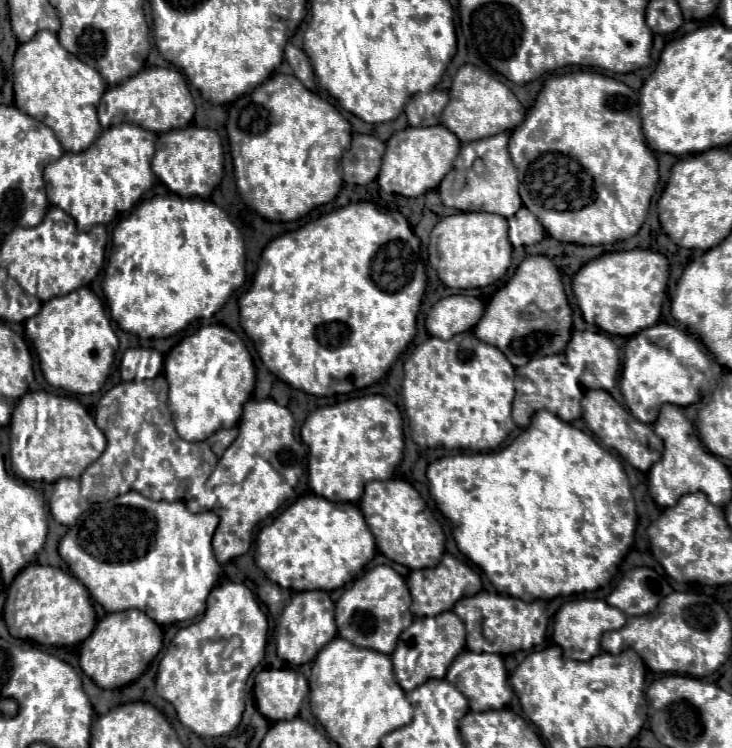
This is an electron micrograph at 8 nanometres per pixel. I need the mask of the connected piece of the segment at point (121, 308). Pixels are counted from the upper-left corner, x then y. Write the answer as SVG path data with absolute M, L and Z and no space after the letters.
M171 193L164 196L155 196L143 201L143 203L139 203L123 221L119 221L119 225L113 231L113 253L109 257L109 265L107 265L107 271L105 271L103 293L107 297L111 317L119 323L119 327L123 331L135 333L141 339L159 339L159 337L171 337L171 335L183 331L195 319L213 317L227 303L231 293L243 285L243 281L245 281L245 245L243 245L239 229L231 223L227 213L221 207L217 207L215 203L211 203L211 201L205 201L205 199L181 199L181 197Z

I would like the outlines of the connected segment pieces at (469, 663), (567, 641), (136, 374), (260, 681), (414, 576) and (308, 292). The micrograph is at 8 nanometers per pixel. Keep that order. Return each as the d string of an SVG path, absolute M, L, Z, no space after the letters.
M465 649L451 663L445 679L449 683L453 683L469 699L469 705L473 711L505 709L513 697L513 689L507 681L507 671L505 671L503 659L501 659L501 655L495 655L495 653L473 653L473 651Z
M577 599L577 601L567 601L561 605L561 609L555 613L555 625L553 625L553 641L563 649L563 653L569 659L575 661L589 661L595 657L601 647L601 635L607 631L621 629L627 621L627 615L621 613L621 609L613 609L607 601L603 599Z
M130 348L123 354L120 363L122 381L154 379L163 368L164 357L154 349Z
M269 669L257 673L253 693L257 709L269 721L281 721L297 717L309 685L305 675L295 669Z
M447 553L447 555L443 555L443 559L437 567L413 571L407 577L407 585L409 585L409 591L413 595L413 605L411 605L413 615L415 617L435 617L443 611L451 611L453 605L461 597L469 597L469 595L479 593L481 591L481 577L473 567L469 567L467 563L455 559L453 555Z
M367 201L349 203L347 207L335 209L335 211L327 213L327 215L321 215L319 219L303 225L297 231L275 237L265 247L265 251L261 255L261 261L259 261L257 273L255 273L255 279L253 279L251 291L247 291L239 299L241 327L255 341L263 365L273 375L277 375L281 381L285 381L287 385L291 385L295 389L301 389L301 391L305 391L309 395L317 395L317 397L351 393L353 389L363 389L363 387L369 387L369 385L377 383L379 379L383 379L387 375L387 371L391 369L391 365L405 351L409 341L415 337L415 333L417 333L415 319L417 319L417 313L419 313L419 305L421 305L421 297L425 293L426 284L425 267L419 261L419 239L413 235L407 219L399 211L397 213L383 213L373 203L367 203Z

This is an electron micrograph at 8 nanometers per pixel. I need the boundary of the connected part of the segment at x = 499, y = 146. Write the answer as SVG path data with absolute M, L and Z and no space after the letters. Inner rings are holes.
M499 133L475 143L461 145L461 151L453 163L453 169L447 173L447 177L439 185L439 195L447 207L453 207L459 211L487 211L487 213L497 213L503 217L513 217L513 213L517 213L517 209L523 207L521 197L517 193L519 177L509 157L507 141L509 141L509 135ZM477 159L481 159L483 163L481 173L473 171L473 163Z

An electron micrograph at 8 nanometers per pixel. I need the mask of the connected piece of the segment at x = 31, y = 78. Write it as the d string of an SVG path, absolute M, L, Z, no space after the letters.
M41 31L31 41L19 45L13 61L13 83L15 107L49 125L65 151L85 151L101 135L95 107L107 83L95 69L65 51L55 33Z

